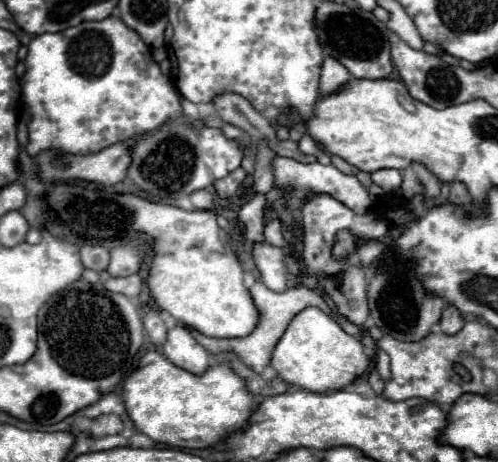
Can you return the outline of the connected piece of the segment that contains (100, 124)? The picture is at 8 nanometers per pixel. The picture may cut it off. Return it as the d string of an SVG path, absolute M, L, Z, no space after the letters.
M119 17L81 23L59 33L37 35L29 43L25 69L27 71L19 79L19 83L23 103L31 115L31 121L27 123L27 153L31 157L47 149L57 149L59 153L71 155L97 153L99 149L105 149L107 145L119 141L127 141L133 135L151 133L171 119L179 119L183 115L175 85L171 85L171 79L161 73L151 55L151 49L133 29L127 29L127 25L123 25Z

